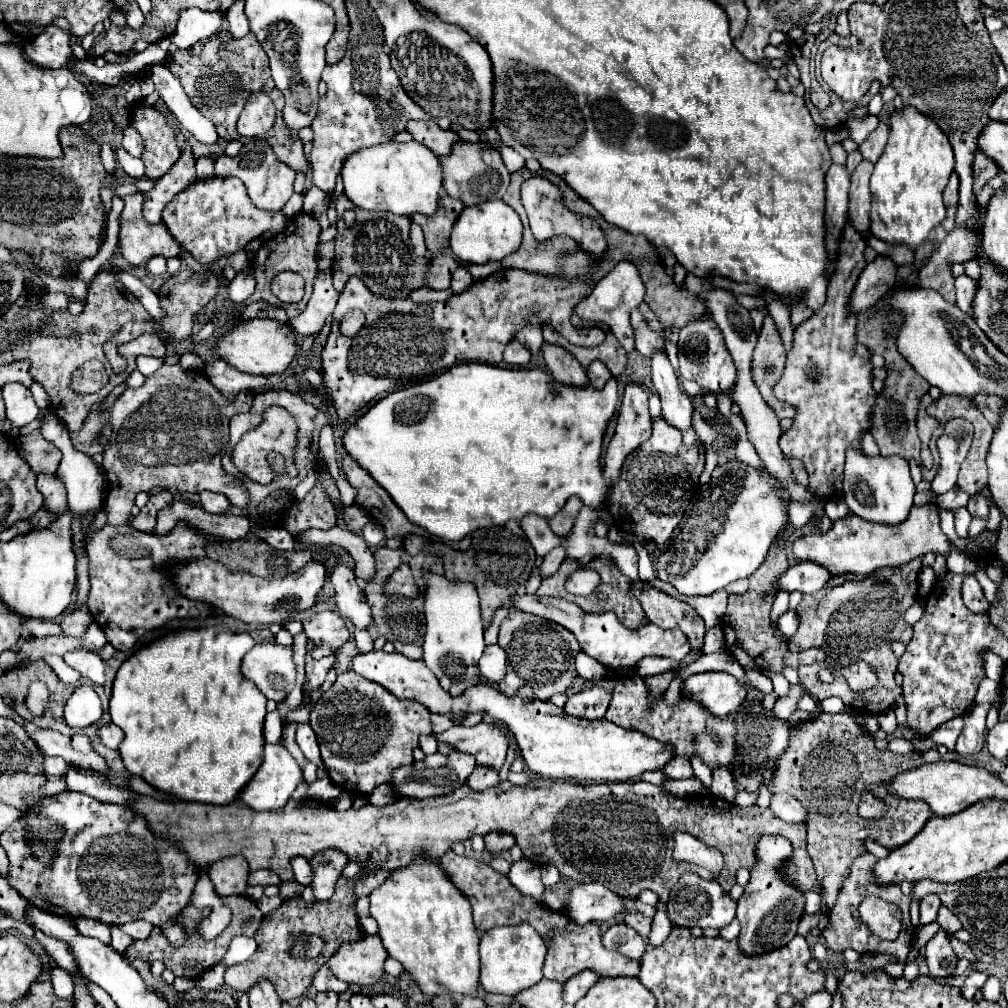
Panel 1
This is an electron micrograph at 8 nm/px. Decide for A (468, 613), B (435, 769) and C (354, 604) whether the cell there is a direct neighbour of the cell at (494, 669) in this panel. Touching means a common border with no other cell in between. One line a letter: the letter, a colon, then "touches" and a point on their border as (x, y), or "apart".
A: touches (478, 661)
B: apart
C: apart

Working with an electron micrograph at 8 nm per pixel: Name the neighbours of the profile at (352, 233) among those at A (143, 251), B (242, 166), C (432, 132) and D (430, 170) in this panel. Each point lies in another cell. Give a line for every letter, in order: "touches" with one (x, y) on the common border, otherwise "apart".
A: apart
B: apart
C: apart
D: touches (374, 210)

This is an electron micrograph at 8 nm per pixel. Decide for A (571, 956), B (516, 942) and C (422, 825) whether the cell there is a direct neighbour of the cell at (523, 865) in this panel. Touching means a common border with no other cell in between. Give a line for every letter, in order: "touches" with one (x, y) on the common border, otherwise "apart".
A: touches (521, 891)
B: apart
C: touches (531, 861)

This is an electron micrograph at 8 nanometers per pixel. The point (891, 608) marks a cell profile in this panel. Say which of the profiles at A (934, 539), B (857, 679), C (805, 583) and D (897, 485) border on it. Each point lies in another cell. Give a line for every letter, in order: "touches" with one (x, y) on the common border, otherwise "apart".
A: touches (885, 569)
B: touches (873, 668)
C: touches (816, 590)
D: apart

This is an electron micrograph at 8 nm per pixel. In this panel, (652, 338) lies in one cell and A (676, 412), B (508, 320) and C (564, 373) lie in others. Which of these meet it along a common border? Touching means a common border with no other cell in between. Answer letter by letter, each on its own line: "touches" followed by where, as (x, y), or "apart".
A: touches (656, 352)
B: apart
C: apart

